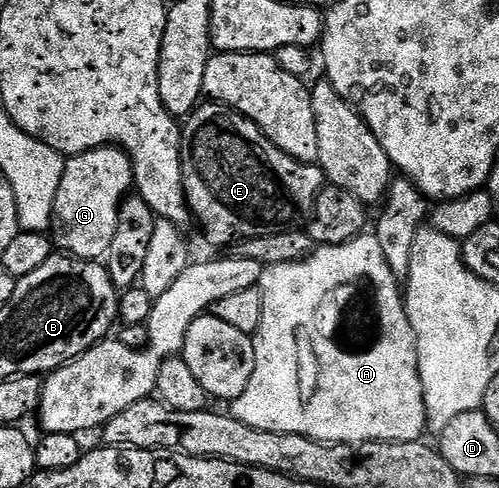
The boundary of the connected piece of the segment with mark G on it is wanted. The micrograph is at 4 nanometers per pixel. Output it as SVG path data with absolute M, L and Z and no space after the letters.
M117 146L97 148L66 161L64 178L60 178L60 190L56 190L56 206L52 214L52 239L65 255L78 260L101 261L109 253L112 237L116 235L116 218L124 197L134 188L134 167L130 155Z

